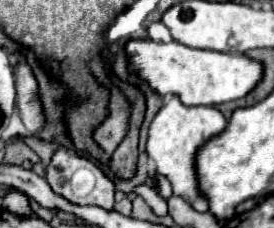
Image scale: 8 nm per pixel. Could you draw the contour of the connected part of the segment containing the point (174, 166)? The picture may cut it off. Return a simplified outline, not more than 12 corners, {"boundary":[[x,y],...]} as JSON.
{"boundary":[[169,97],[149,127],[147,153],[173,195],[209,211],[197,149],[223,133],[215,107]]}

